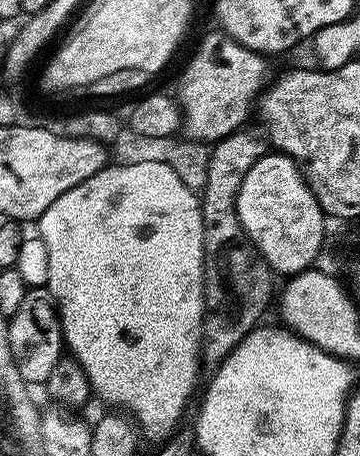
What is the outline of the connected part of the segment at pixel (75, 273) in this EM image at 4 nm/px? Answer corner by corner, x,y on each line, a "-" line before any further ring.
165,162
163,163
140,163
130,164
129,166
123,166
116,163
109,163
101,171
97,171
97,175
93,175
89,179
85,179
85,183
77,183
77,187
73,187
69,191
65,191
65,195
61,195
50,205
37,219
37,235
45,243
46,249
49,251
49,279
47,280
46,288
52,295
52,299
55,301
55,308
58,309
59,323
62,325
62,340
65,342
66,348
69,350
70,356
74,357
76,361
81,363
81,367
85,367
85,375
89,377
89,383
91,384
92,394
96,398
100,397
105,404
111,405
107,407
114,407
116,410
127,412
130,416
134,417
137,422
140,432
145,434
151,439
164,440
168,438
174,429
178,426
178,423
183,417
183,407
186,405
194,387
197,375
201,373
201,342
203,339
203,319
204,319
204,247
203,247
203,221
202,221
202,207
200,205
200,198
197,193
191,190
177,177
177,172
173,171
172,167
169,167

